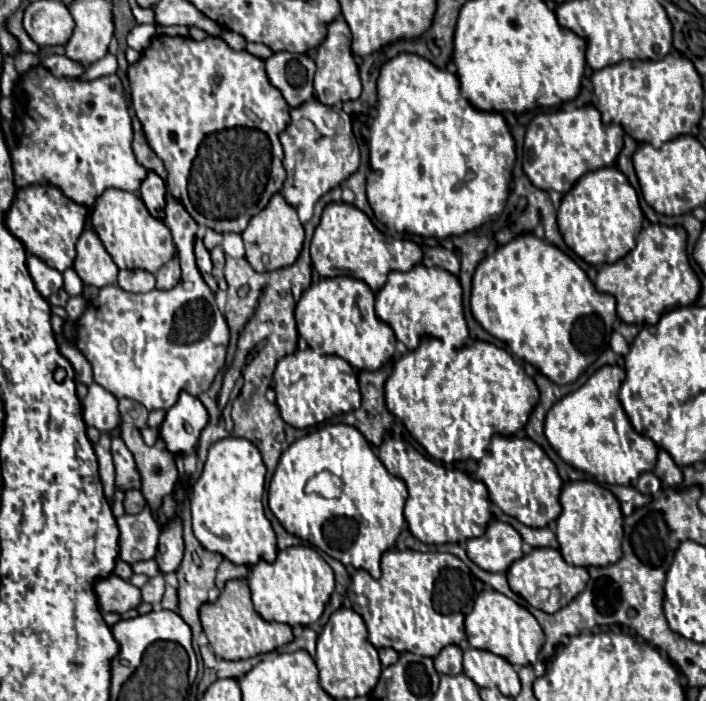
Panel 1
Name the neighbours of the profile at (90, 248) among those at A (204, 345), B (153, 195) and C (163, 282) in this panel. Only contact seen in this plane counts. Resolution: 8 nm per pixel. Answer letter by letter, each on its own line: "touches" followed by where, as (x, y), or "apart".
A: touches (108, 284)
B: apart
C: apart

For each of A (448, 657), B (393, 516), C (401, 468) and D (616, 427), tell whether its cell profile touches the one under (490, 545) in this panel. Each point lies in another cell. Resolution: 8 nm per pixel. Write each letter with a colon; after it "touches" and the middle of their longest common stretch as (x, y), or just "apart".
A: apart
B: apart
C: touches (481, 535)
D: apart

